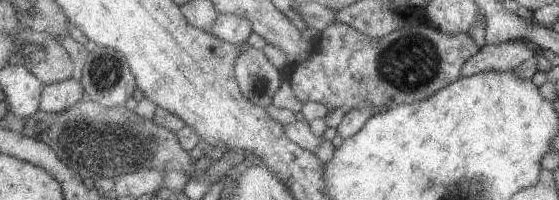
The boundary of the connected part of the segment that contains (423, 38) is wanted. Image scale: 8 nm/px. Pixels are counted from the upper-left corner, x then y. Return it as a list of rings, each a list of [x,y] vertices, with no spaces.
[[[336,21],[318,37],[316,48],[309,54],[309,58],[295,66],[292,84],[301,103],[314,101],[325,105],[328,110],[359,110],[367,106],[394,108],[426,100],[445,86],[460,80],[463,64],[480,50],[468,34],[444,34],[426,24],[404,27],[383,37],[369,37],[355,27]]]

